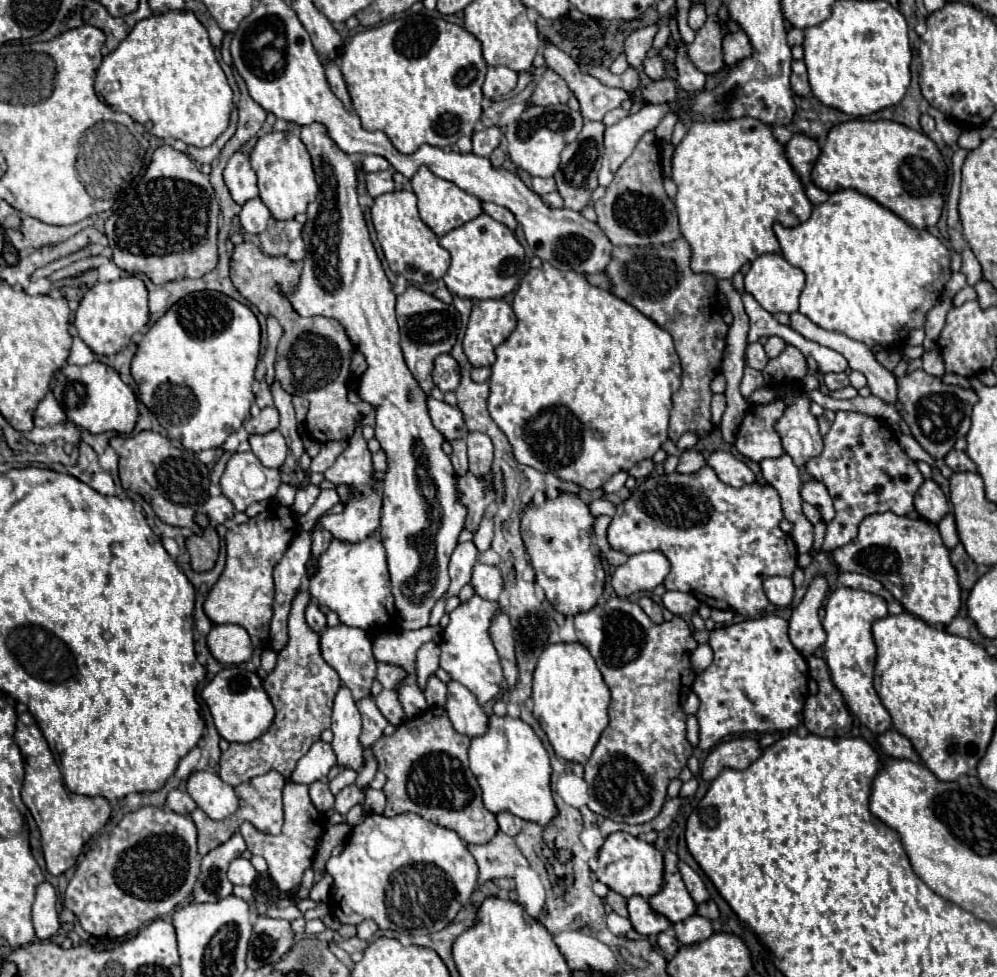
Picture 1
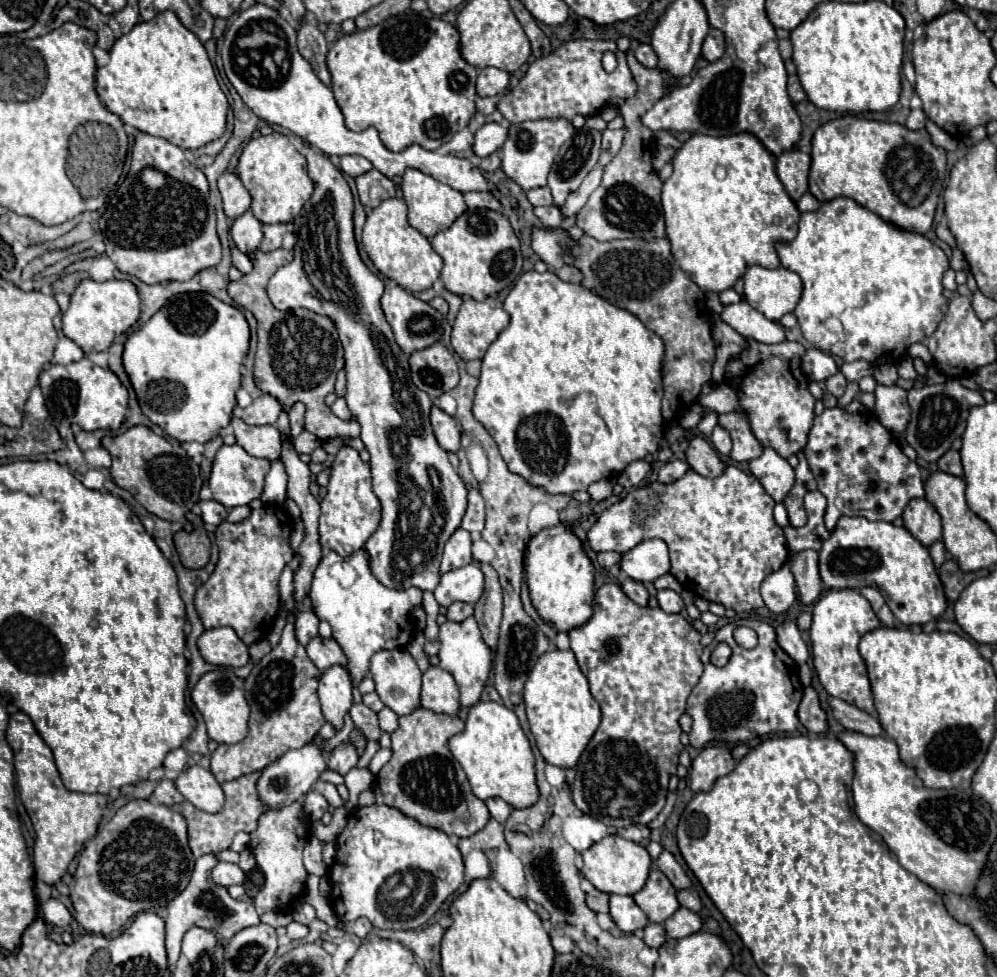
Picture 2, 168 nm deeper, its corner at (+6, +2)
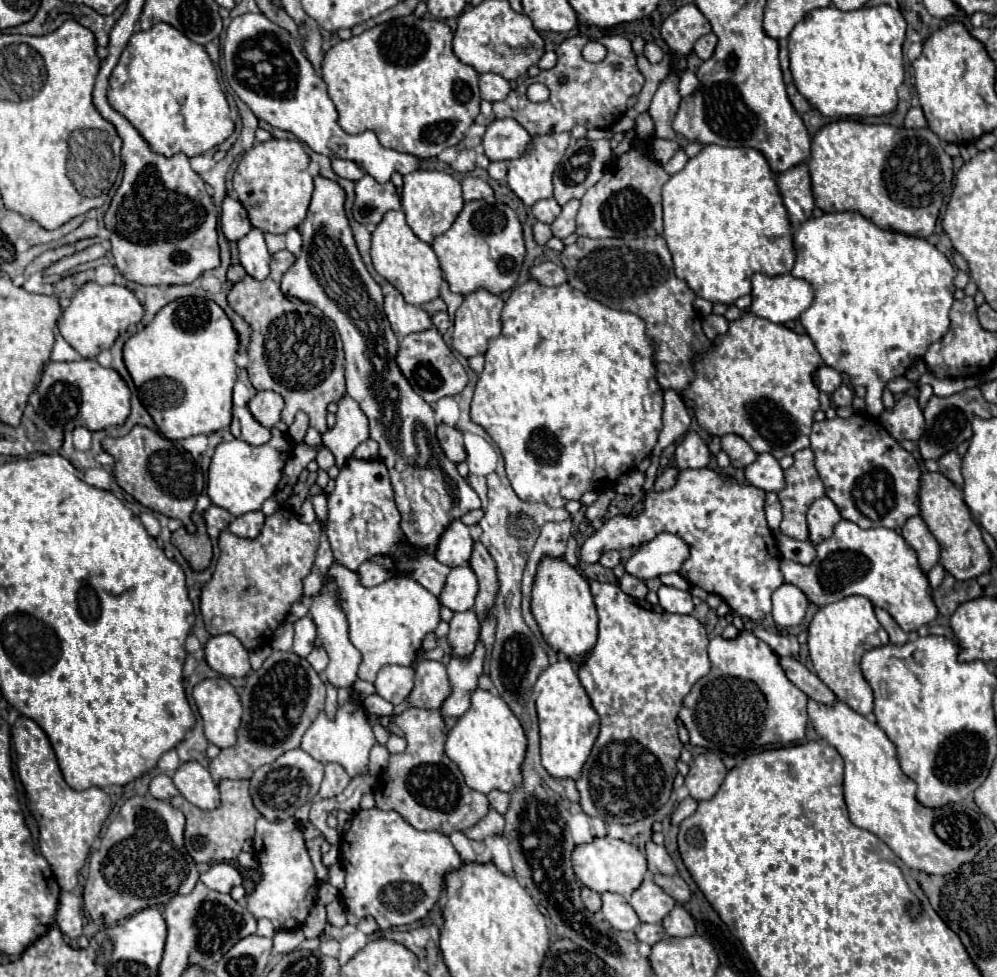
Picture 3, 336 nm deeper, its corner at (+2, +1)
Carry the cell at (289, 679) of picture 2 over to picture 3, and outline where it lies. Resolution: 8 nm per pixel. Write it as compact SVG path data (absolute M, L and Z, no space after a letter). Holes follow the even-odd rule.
M274 651L258 671L248 673L248 681L240 693L244 715L238 729L238 741L234 747L222 749L216 759L210 761L210 775L218 783L222 779L250 779L254 771L262 765L268 765L276 761L282 753L300 747L304 731L312 725L312 721L318 717L320 711L324 711L324 699L326 699L326 685L320 679L320 675L312 669L312 665L298 657L294 651Z

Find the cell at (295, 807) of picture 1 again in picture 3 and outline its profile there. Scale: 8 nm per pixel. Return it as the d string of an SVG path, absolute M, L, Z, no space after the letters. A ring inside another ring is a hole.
M260 817L256 821L256 835L252 841L254 841L254 857L260 863L262 881L256 885L254 893L248 897L248 911L256 919L260 917L270 919L278 931L298 929L304 923L308 911L312 909L316 901L316 891L318 891L316 869L306 851L298 821L290 817L286 821L272 823L266 817Z

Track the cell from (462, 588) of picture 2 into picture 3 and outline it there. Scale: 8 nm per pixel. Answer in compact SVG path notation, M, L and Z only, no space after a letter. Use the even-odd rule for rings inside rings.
M470 565L456 567L450 571L442 595L440 605L452 611L468 611L474 607L474 599L478 595L478 577Z

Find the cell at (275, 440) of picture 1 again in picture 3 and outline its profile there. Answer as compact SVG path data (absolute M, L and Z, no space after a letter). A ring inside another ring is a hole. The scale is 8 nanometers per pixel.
M234 407L234 419L232 419L232 425L230 425L230 431L236 439L240 441L246 441L248 445L264 445L270 441L272 437L272 431L262 427L254 417L252 413L248 411L248 407Z

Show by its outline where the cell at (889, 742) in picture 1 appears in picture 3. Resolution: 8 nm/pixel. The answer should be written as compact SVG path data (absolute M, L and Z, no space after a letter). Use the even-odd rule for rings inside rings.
M782 657L780 659L780 665L784 665L784 671L788 673L788 679L798 687L802 689L808 697L812 697L814 701L818 703L824 703L828 707L832 707L838 699L836 695L814 675L810 673L800 661L792 659L792 657Z

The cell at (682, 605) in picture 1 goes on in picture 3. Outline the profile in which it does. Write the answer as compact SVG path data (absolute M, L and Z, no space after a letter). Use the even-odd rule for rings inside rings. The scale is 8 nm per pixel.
M662 585L658 589L658 597L660 597L660 607L668 613L678 613L678 615L690 615L694 609L692 603L692 595L688 591L680 591L676 587L666 587Z

